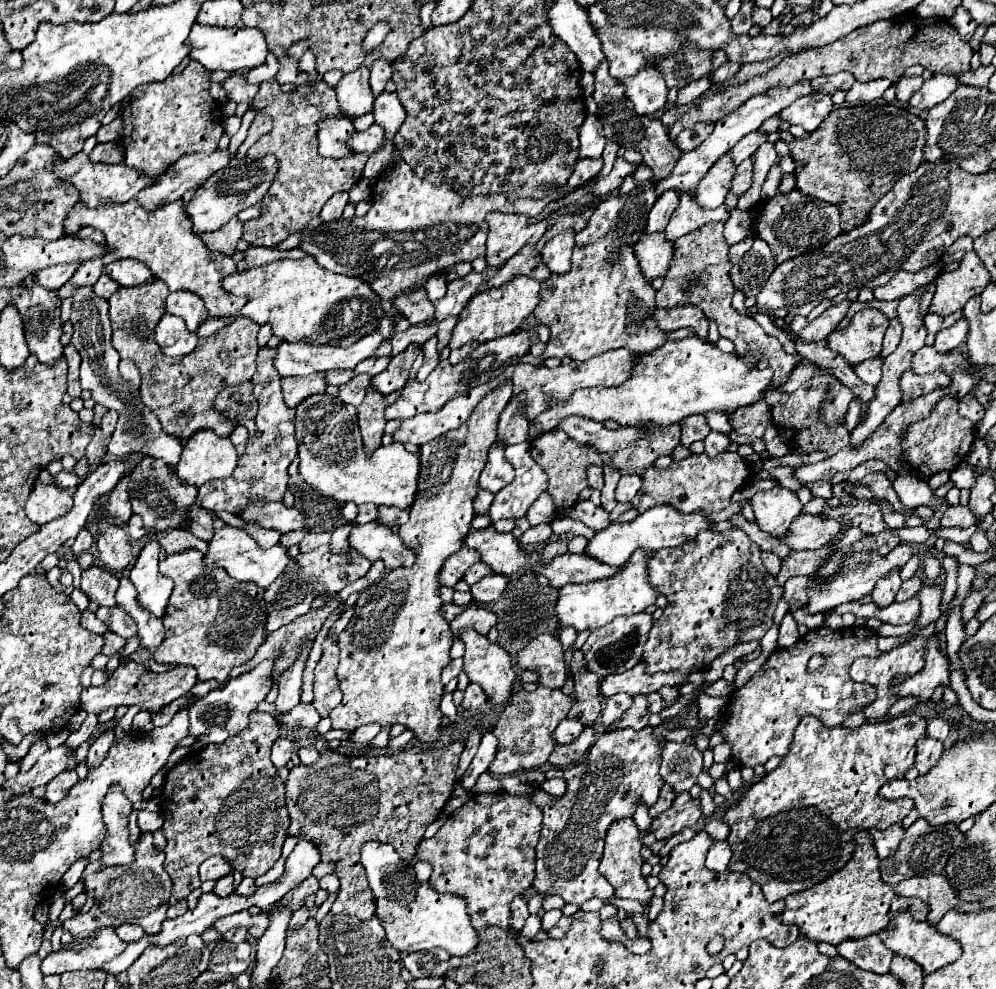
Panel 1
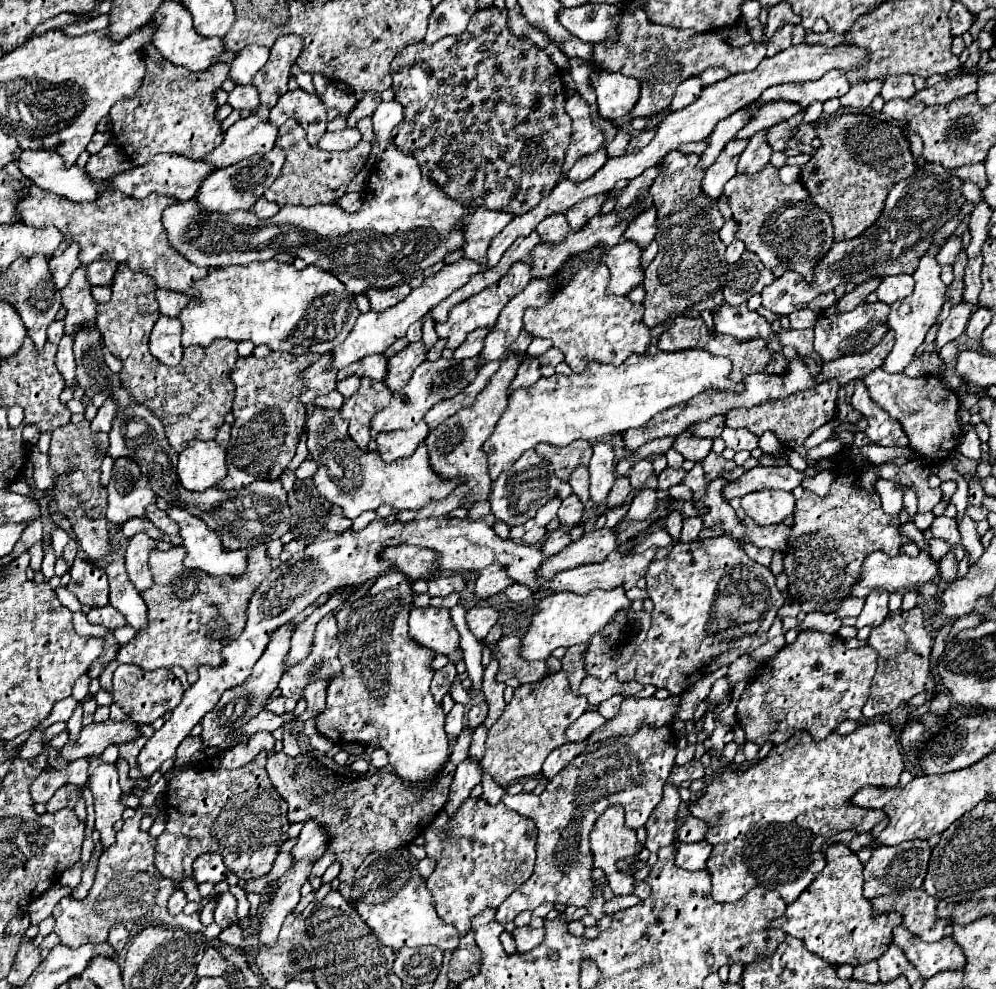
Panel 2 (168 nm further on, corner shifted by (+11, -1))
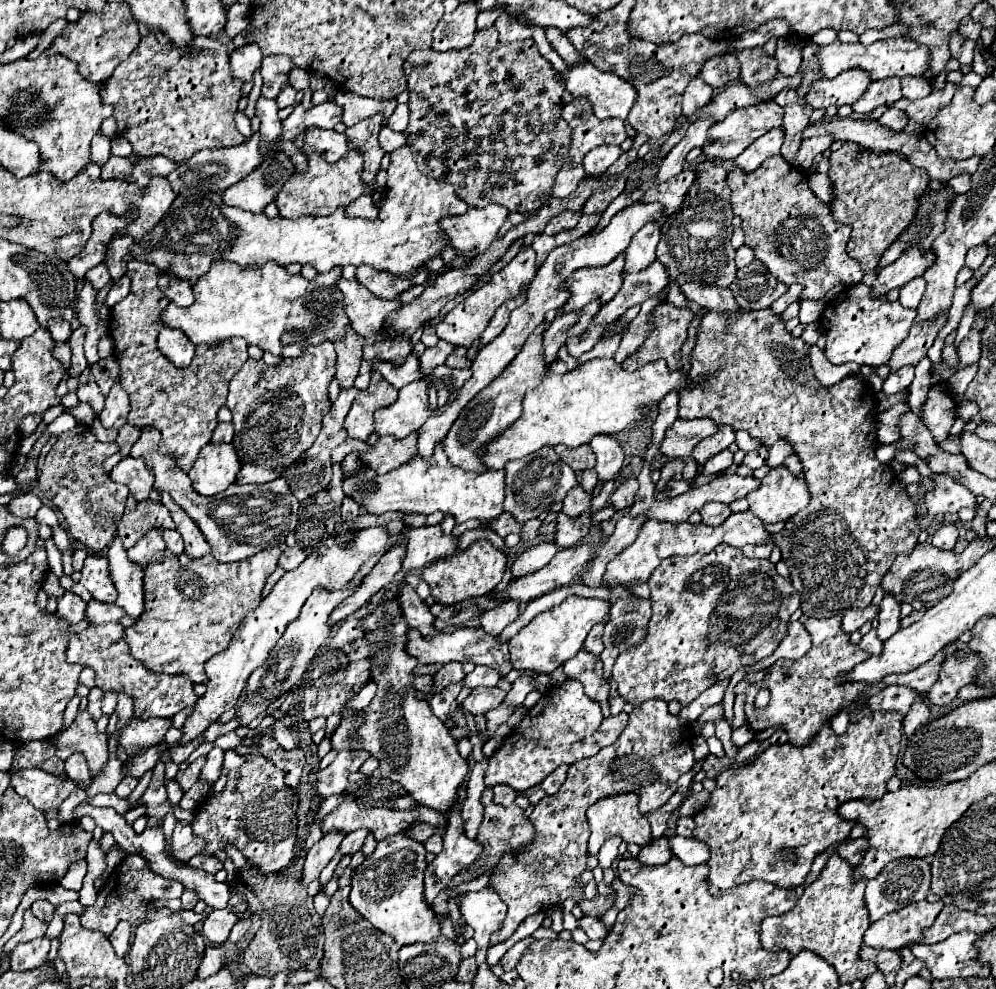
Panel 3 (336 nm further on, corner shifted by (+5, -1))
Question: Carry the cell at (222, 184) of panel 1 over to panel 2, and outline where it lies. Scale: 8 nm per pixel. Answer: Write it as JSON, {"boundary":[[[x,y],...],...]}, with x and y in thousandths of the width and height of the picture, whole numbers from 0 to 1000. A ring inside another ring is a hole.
{"boundary":[[[274,150],[268,156],[254,156],[252,160],[246,160],[244,164],[236,168],[216,172],[212,178],[208,178],[208,182],[204,182],[204,188],[200,190],[196,204],[206,214],[232,216],[238,212],[250,212],[264,198],[264,194],[274,186],[274,182],[280,178],[284,164],[286,164],[284,152]]]}

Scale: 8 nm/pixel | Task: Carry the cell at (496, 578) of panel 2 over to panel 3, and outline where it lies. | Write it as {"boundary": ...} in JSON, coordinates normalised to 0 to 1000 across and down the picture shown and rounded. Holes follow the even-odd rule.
{"boundary":[[[539,550],[531,556],[527,556],[525,560],[521,560],[521,564],[517,566],[515,574],[513,574],[513,580],[517,584],[523,584],[527,580],[533,580],[533,578],[539,578],[543,576],[545,572],[549,572],[553,568],[553,564],[561,558],[563,554],[559,550]]]}

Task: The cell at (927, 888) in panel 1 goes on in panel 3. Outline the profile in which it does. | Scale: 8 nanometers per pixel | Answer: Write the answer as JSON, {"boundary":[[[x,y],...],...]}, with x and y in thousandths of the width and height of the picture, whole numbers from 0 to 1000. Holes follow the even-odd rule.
{"boundary":[[[919,912],[901,922],[887,926],[877,932],[868,942],[868,954],[874,959],[903,961],[909,954],[921,954],[927,950],[927,940],[933,938],[941,924],[945,922],[947,912]]]}

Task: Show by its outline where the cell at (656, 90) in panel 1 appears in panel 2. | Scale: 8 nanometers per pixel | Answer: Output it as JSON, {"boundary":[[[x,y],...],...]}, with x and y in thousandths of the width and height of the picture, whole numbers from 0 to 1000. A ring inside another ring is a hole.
{"boundary":[[[609,71],[593,75],[593,85],[599,93],[601,115],[609,121],[619,121],[634,115],[638,103],[642,101],[642,81]]]}

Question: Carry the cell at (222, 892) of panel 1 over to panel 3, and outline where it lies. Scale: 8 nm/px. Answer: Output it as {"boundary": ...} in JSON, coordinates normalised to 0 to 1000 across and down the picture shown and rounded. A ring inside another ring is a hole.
{"boundary":[[[228,916],[228,918],[222,918],[222,920],[214,920],[206,928],[204,944],[214,954],[226,954],[232,938],[236,936],[236,932],[238,932],[238,924],[234,922],[234,918]]]}

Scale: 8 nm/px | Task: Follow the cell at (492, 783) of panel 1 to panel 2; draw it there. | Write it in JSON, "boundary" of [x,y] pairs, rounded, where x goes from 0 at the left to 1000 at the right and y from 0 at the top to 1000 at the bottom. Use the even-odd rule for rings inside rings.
{"boundary":[[[485,783],[483,795],[485,795],[483,807],[485,807],[489,813],[499,813],[501,807],[503,807],[503,803],[505,803],[505,797],[503,797],[491,783]]]}

